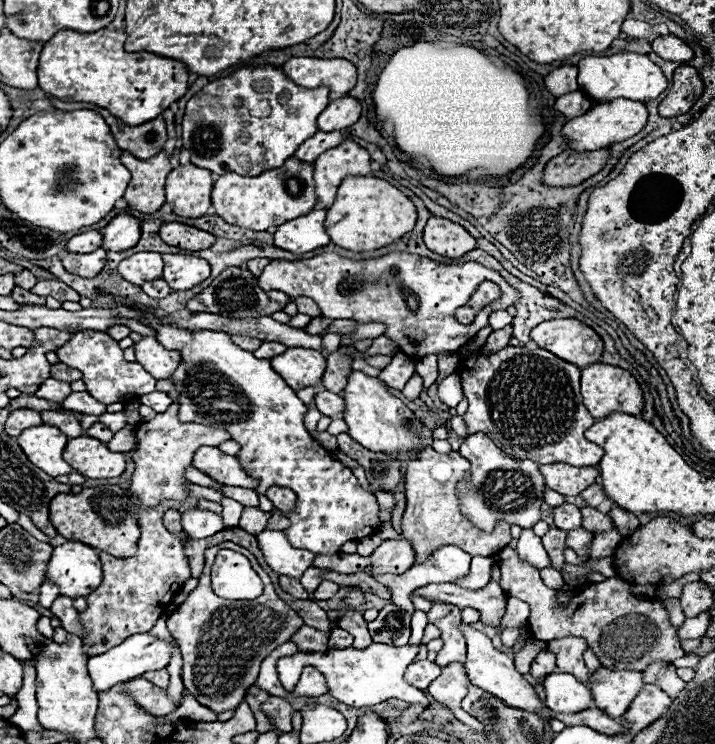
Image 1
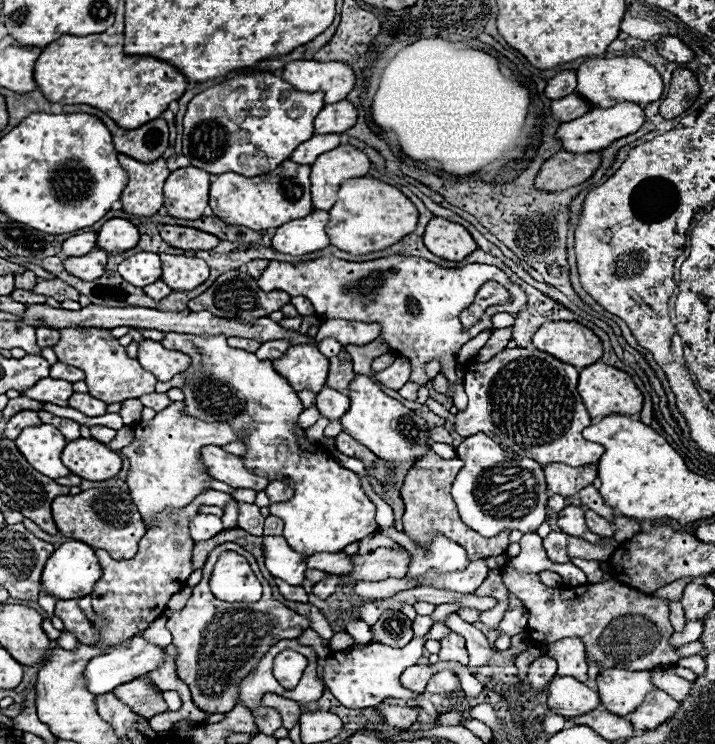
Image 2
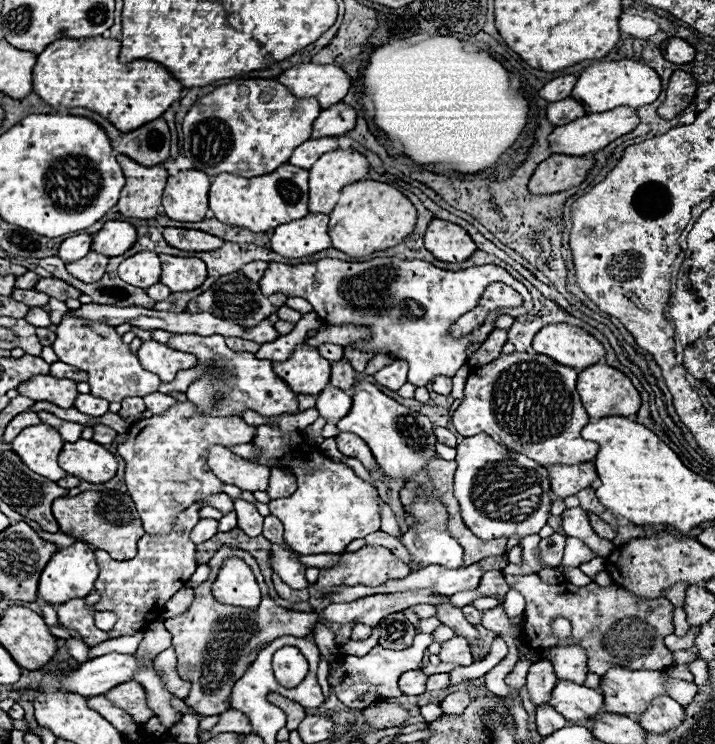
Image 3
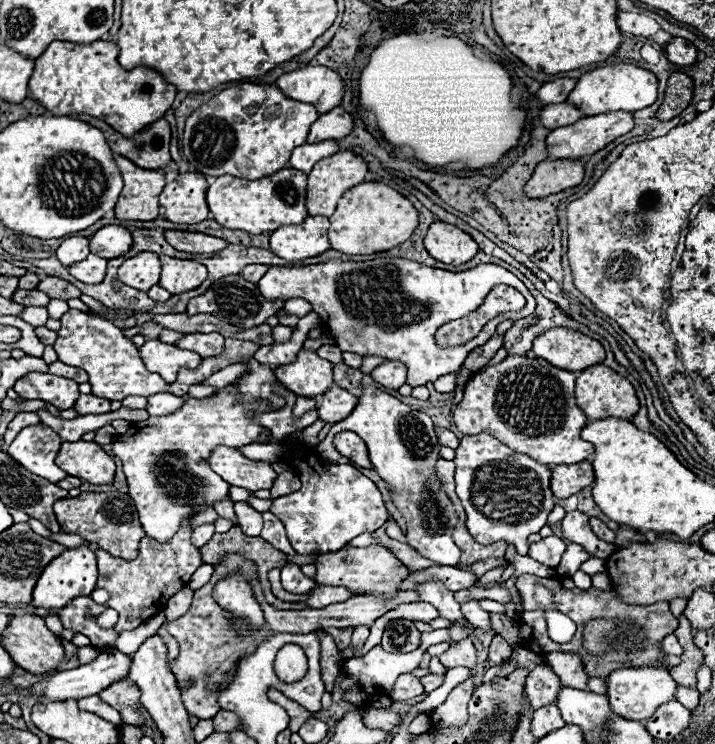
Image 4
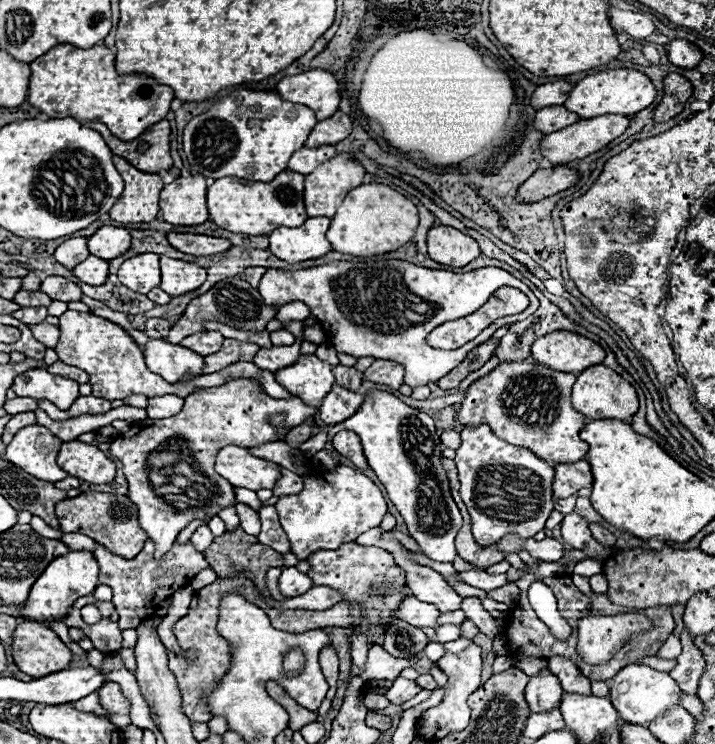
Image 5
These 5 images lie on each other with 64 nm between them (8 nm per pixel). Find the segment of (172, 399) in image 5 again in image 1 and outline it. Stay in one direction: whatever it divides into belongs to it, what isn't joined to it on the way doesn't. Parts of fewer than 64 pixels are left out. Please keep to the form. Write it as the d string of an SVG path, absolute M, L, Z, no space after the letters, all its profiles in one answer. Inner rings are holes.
M150 392L140 396L140 402L150 406L154 412L166 412L166 408L172 404L172 398L166 392Z

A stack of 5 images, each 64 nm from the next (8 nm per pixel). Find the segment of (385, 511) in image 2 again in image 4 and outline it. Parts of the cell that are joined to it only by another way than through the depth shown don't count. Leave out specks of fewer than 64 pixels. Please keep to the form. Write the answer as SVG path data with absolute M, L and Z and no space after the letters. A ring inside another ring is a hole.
M388 517L386 521L386 533L393 539L396 539L402 543L406 543L406 536L396 524L395 520L392 517Z

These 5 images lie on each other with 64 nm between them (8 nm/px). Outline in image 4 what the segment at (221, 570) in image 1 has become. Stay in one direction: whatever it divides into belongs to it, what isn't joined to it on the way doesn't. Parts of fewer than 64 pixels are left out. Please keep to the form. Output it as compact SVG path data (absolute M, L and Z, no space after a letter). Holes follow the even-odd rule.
M230 572L226 574L216 586L214 586L214 600L226 608L232 610L234 616L244 618L250 626L258 626L262 618L262 610L258 600L254 598L252 586L248 578L242 572Z

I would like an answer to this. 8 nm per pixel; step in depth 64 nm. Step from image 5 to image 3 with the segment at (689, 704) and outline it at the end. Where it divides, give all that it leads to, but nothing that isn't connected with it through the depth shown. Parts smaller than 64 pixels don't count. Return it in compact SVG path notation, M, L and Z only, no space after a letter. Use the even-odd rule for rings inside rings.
M666 676L668 684L666 684L666 690L668 690L668 696L672 696L676 702L680 702L682 706L688 706L692 702L692 696L696 694L696 684L692 682L684 682L684 680L676 680L672 676Z

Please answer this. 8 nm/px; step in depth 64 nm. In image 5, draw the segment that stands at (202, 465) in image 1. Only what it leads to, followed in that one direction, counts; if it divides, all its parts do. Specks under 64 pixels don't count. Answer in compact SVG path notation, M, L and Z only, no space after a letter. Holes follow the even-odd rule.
M226 446L216 454L214 470L224 476L236 488L248 490L272 490L280 478L278 464L262 458L254 458L246 448Z

